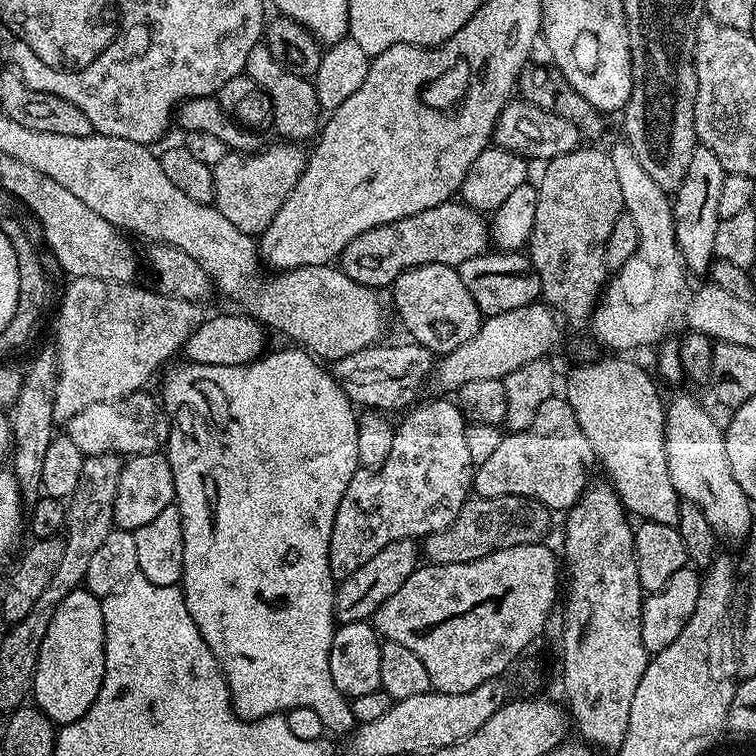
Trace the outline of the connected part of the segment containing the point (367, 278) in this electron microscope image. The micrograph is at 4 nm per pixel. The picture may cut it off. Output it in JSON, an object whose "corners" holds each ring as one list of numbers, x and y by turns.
{"corners":[[451,200,359,235,343,251,340,267,360,285,381,290,391,287,406,269,430,264,458,268,462,262,487,251,489,244,490,232,485,219,468,205]]}

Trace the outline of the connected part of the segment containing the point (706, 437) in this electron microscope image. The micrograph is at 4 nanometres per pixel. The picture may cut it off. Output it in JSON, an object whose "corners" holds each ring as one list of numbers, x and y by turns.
{"corners":[[676,396,667,401,664,409,664,441,666,442,666,466,670,466,670,482,674,482,674,490,680,497,698,506,702,514,706,514,706,522,716,531,717,537,736,540,747,537,753,531,753,501,738,486,734,478,734,470,730,470,730,458,726,458,726,442,724,428,716,425,716,420,692,396]]}

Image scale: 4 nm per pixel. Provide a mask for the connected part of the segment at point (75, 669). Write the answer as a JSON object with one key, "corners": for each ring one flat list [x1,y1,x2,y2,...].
{"corners":[[87,588,71,591,59,603,39,650,32,683,33,701,58,726,78,720,94,702,105,674,103,601]]}

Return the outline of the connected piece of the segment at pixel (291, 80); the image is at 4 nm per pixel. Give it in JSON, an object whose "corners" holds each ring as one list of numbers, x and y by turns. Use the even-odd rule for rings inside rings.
{"corners":[[264,43,255,44,250,50,250,58,246,58,244,72,262,86,262,90,268,92,268,97,272,103,272,123,271,127,276,128,276,132,281,141,284,142,305,142,311,141,319,133,322,127,322,109,318,102,315,83,307,76,290,74,274,54]]}

